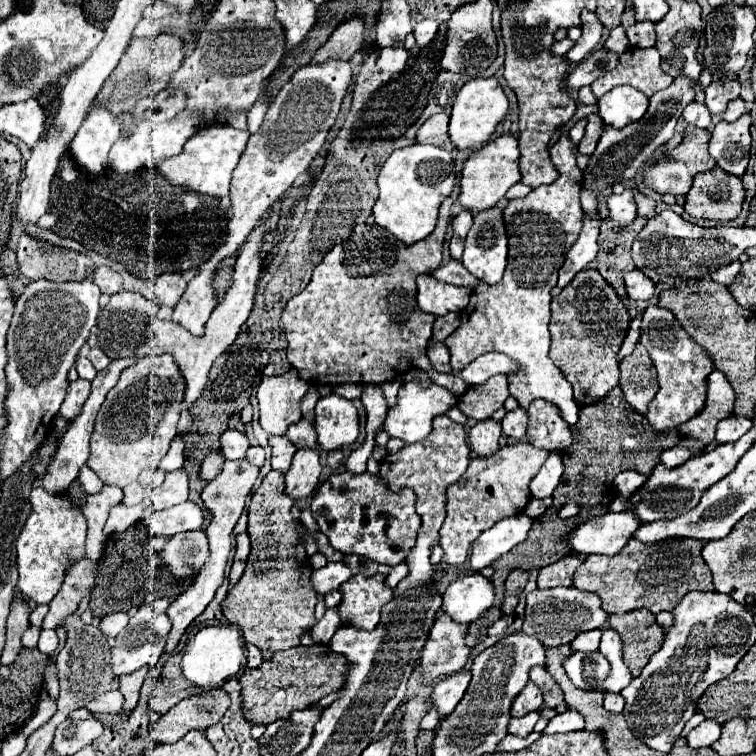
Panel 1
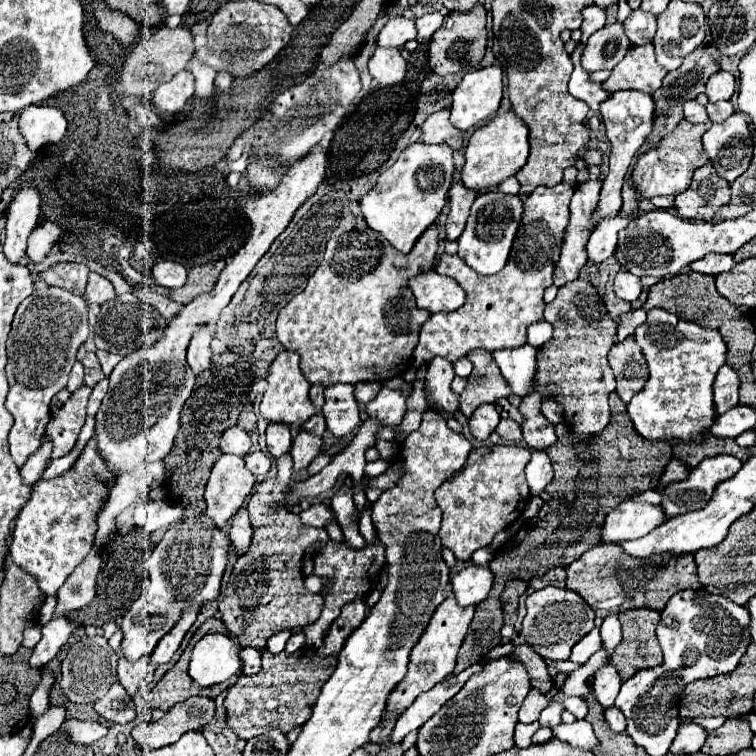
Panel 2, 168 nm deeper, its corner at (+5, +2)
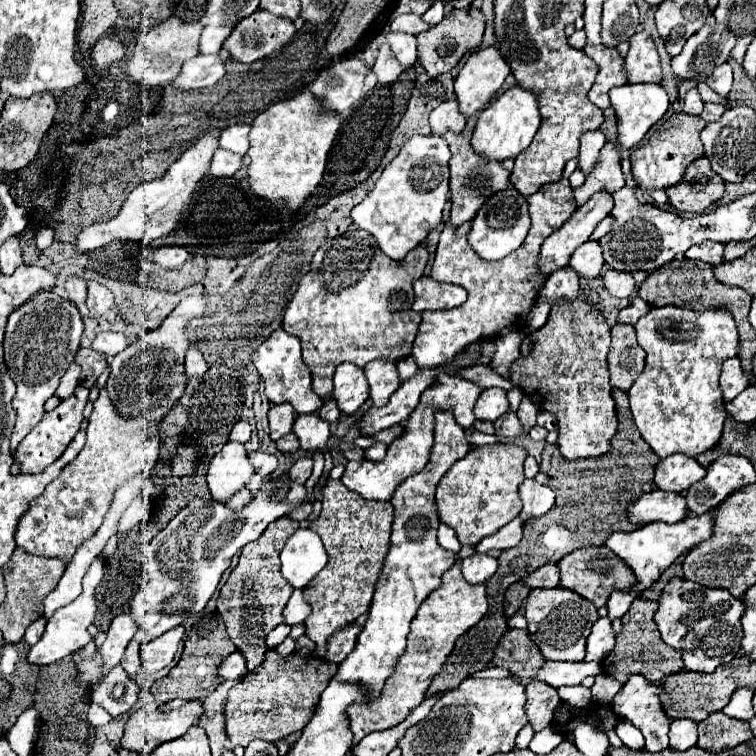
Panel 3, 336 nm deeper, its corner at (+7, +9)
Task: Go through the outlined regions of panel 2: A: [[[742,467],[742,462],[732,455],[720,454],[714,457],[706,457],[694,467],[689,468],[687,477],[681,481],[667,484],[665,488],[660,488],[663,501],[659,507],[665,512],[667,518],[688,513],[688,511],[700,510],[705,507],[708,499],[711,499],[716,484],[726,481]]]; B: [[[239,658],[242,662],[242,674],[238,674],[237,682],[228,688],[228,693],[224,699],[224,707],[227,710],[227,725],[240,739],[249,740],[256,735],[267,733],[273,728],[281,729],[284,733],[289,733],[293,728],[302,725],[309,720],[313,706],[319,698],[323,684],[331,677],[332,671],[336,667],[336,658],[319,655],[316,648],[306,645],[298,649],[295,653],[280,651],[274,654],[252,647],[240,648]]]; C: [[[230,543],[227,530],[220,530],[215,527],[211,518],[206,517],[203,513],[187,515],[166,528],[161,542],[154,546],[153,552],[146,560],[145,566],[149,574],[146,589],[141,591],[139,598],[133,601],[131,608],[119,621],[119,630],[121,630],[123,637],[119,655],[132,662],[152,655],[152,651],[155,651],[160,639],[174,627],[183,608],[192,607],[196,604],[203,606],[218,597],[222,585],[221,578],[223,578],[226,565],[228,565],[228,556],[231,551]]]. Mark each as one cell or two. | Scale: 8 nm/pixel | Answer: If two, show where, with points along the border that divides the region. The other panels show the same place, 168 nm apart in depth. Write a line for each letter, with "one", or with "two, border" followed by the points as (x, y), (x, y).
A: one
B: two, border (260, 650), (261, 664), (259, 669), (252, 674), (242, 674)
C: one

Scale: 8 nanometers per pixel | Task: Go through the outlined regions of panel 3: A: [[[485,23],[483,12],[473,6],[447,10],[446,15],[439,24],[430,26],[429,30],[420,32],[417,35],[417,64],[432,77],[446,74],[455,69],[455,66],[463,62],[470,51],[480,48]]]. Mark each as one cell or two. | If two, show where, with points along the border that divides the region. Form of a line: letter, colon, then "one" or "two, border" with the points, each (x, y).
A: one

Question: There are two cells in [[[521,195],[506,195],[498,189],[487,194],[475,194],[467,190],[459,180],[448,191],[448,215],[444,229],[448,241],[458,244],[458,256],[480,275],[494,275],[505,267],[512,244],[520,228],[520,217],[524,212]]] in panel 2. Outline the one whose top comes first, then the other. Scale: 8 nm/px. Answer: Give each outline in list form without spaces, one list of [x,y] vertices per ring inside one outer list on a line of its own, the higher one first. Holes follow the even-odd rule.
[[[460,180],[449,188],[447,200],[449,214],[447,215],[447,222],[444,227],[447,242],[457,242],[459,240],[476,197],[477,194],[467,190],[467,187],[464,187],[463,182]]]
[[[498,189],[475,198],[465,228],[457,241],[458,256],[480,275],[494,275],[505,267],[512,244],[520,228],[520,217],[524,212],[521,195],[506,195]]]

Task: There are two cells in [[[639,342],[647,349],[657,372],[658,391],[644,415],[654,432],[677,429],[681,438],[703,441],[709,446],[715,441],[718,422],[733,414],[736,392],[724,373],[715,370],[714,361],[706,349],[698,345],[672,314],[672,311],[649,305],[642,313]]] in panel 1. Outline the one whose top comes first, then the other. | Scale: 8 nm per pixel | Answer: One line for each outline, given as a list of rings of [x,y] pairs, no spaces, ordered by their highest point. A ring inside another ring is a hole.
[[[649,305],[642,313],[639,342],[647,349],[657,372],[658,391],[644,415],[654,432],[677,429],[702,411],[707,398],[707,382],[715,370],[714,361],[706,349],[698,345],[672,314],[672,311]]]
[[[712,371],[708,376],[706,404],[698,415],[678,426],[681,438],[703,441],[709,446],[715,441],[718,422],[733,414],[736,404],[736,392],[724,373]]]

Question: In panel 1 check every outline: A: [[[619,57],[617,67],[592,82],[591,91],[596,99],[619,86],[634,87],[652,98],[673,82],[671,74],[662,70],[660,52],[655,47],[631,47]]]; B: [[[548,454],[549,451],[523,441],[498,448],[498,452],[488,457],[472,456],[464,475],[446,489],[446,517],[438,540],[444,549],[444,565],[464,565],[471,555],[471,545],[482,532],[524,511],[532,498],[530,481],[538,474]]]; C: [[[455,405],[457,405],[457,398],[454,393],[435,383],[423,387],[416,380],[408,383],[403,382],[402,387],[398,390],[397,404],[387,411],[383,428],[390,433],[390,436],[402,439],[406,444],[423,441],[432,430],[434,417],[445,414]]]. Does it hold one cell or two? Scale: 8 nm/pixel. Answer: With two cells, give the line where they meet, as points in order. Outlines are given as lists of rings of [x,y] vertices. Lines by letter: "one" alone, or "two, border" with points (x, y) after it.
A: one
B: one
C: one

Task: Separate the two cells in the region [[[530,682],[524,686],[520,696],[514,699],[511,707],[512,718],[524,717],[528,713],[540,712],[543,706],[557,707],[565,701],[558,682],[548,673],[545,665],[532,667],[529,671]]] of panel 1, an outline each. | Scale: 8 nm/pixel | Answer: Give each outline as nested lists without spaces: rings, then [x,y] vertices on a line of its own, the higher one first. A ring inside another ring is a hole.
[[[545,665],[532,667],[529,671],[529,676],[531,681],[541,689],[545,706],[555,708],[559,703],[565,701],[560,685],[558,685],[558,682],[548,673]]]
[[[530,680],[527,686],[524,686],[520,696],[514,699],[511,707],[512,718],[524,717],[528,713],[540,712],[543,709],[543,693],[533,681]]]

